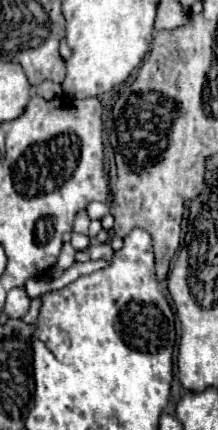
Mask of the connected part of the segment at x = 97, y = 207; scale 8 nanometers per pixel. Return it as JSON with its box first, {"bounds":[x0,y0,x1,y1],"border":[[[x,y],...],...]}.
{"bounds":[86,202,110,220],"border":[[[92,202],[86,211],[91,220],[102,220],[102,218],[110,212],[110,205],[108,203]]]}

